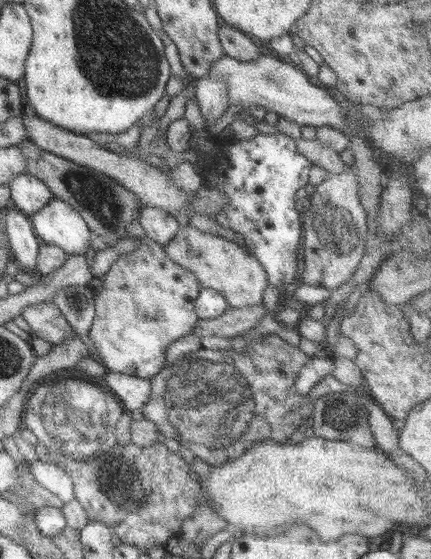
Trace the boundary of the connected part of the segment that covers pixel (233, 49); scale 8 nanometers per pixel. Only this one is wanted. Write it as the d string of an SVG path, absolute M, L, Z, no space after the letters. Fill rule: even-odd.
M222 26L217 34L218 41L227 56L238 61L249 62L262 55L252 38L247 37L245 33L235 27Z

